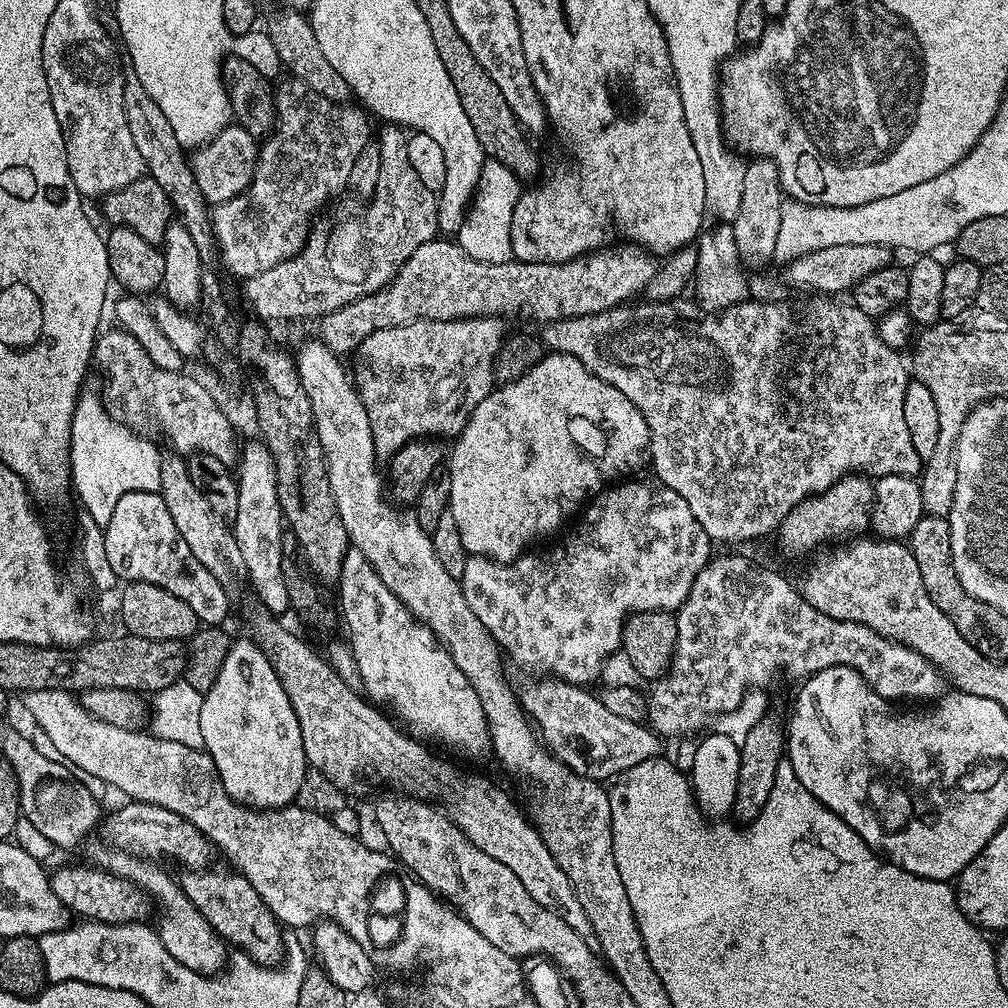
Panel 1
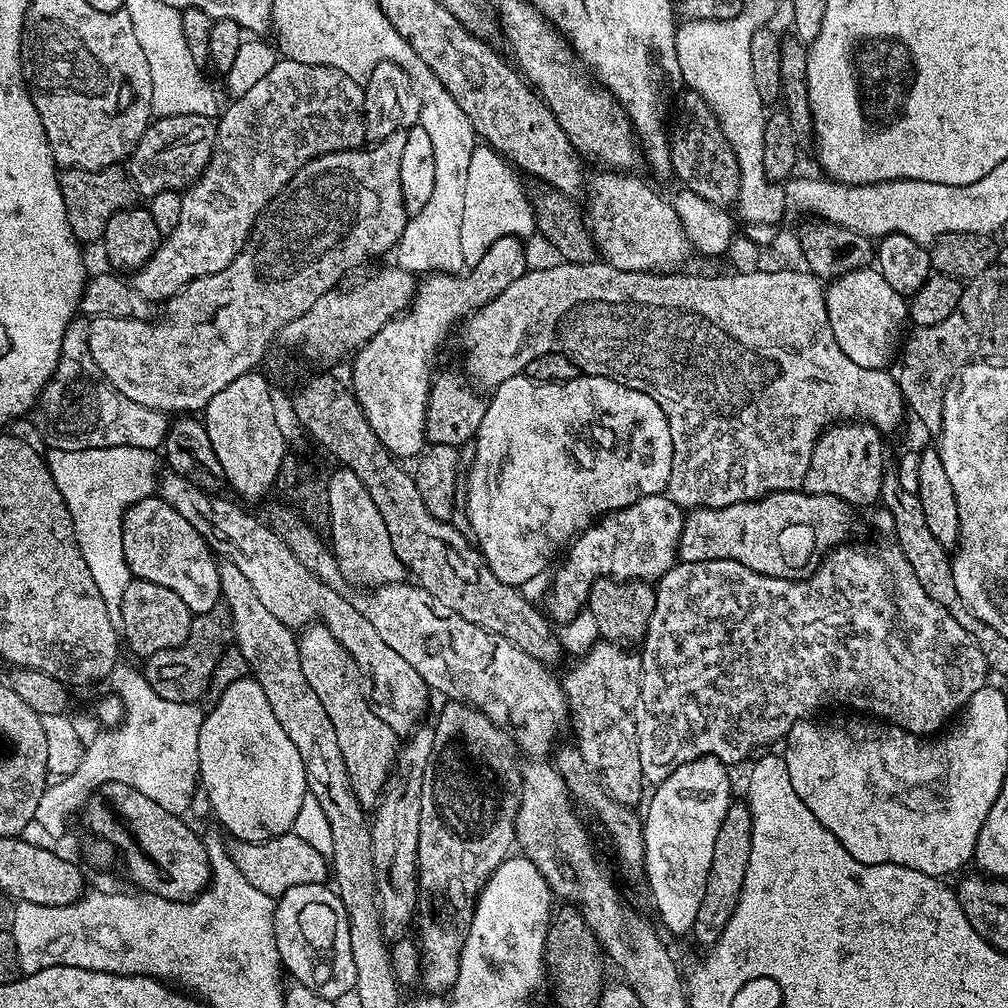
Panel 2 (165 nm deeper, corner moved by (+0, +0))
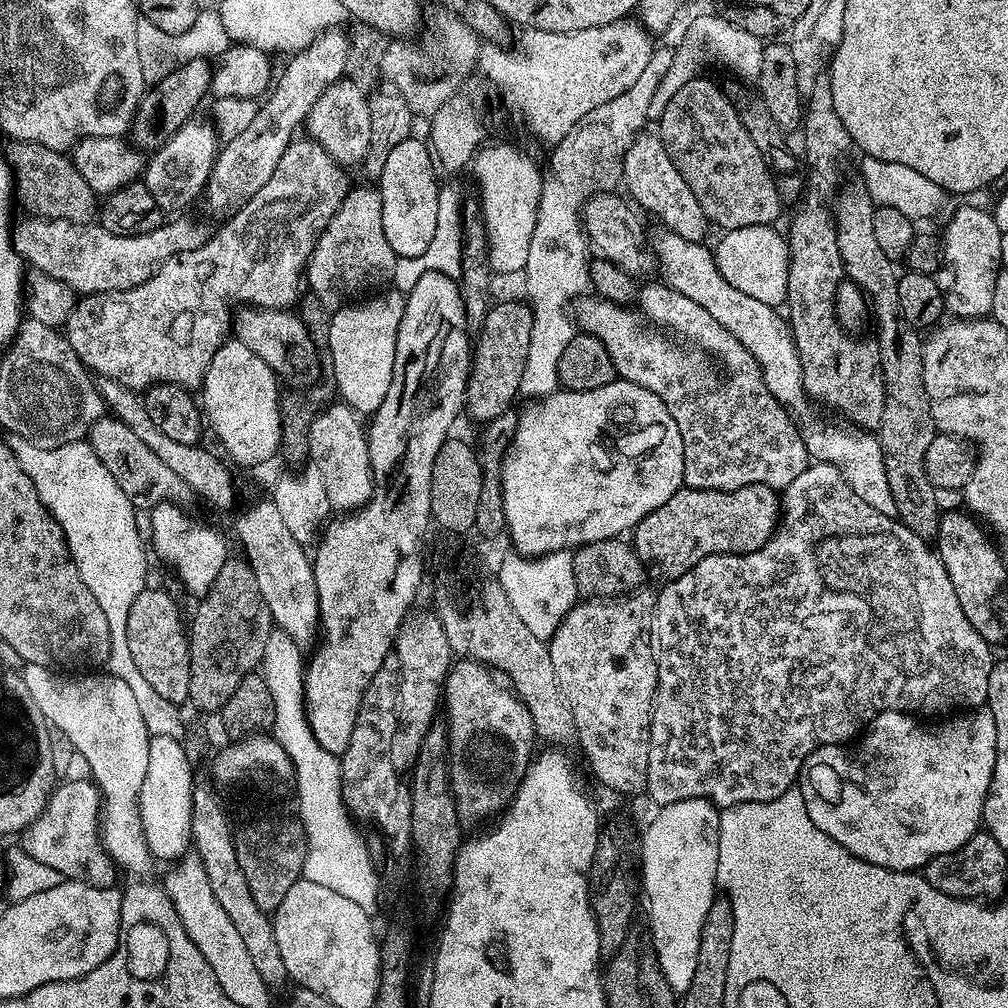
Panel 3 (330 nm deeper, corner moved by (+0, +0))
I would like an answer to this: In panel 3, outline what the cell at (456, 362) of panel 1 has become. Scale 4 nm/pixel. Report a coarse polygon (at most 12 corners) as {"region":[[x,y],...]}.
{"region":[[663,282],[588,294],[581,333],[662,398],[685,485],[808,468],[750,350]]}

